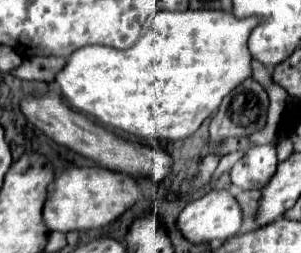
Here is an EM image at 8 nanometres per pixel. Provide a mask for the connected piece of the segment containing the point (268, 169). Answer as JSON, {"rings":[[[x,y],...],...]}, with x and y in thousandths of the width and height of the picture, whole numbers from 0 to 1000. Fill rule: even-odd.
{"rings":[[[914,573],[834,581],[767,668],[767,715],[794,747],[874,747],[920,676]]]}

